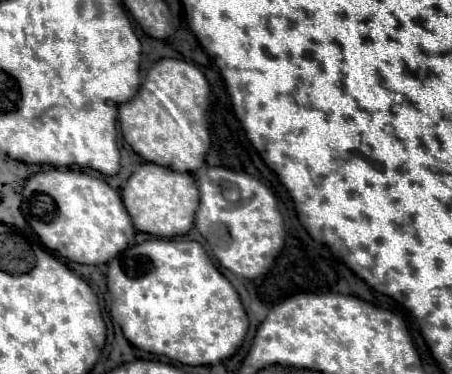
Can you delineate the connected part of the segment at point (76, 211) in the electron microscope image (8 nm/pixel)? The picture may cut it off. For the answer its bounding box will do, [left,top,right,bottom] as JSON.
[21,168,135,264]

